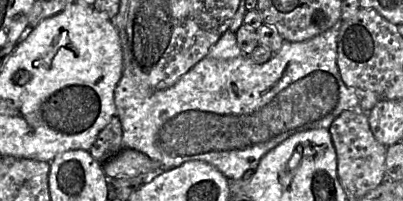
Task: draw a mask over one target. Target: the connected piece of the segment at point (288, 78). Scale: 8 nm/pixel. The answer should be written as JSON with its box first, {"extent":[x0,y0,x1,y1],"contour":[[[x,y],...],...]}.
{"extent":[114,19,361,180],"contour":[[[340,19],[324,33],[303,42],[289,42],[284,40],[281,49],[264,64],[257,64],[250,59],[250,56],[244,54],[226,60],[206,56],[182,75],[174,85],[163,90],[150,89],[134,74],[129,50],[121,47],[123,57],[122,76],[114,90],[114,101],[116,105],[116,116],[120,119],[123,130],[123,149],[137,150],[147,155],[150,159],[160,163],[164,169],[175,168],[188,161],[202,161],[218,169],[228,180],[239,180],[247,170],[255,170],[259,161],[266,153],[290,136],[311,129],[329,129],[335,118],[343,111],[351,108],[361,108],[358,97],[344,84],[337,66],[337,43],[342,22]]]}

